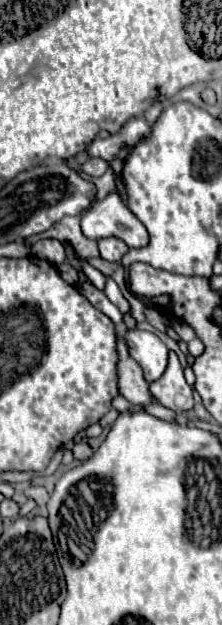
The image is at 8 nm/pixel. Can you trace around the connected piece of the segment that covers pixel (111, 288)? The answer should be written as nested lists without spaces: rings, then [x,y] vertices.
[[[108,277],[108,281],[106,281],[106,289],[104,289],[104,293],[106,293],[106,297],[122,311],[122,313],[128,313],[128,303],[122,299],[122,295],[120,295],[120,289],[118,289],[118,285],[114,283],[114,279],[112,277]]]

